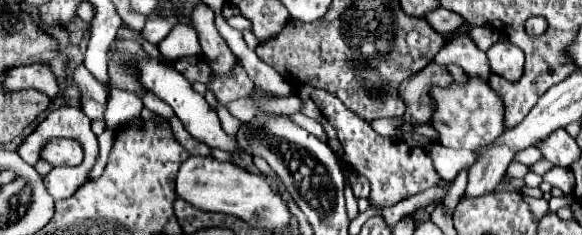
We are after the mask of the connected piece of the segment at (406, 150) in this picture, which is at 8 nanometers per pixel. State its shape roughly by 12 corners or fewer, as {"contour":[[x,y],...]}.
{"contour":[[298,88],[332,150],[388,208],[440,182],[430,156],[376,134],[334,94]]}

